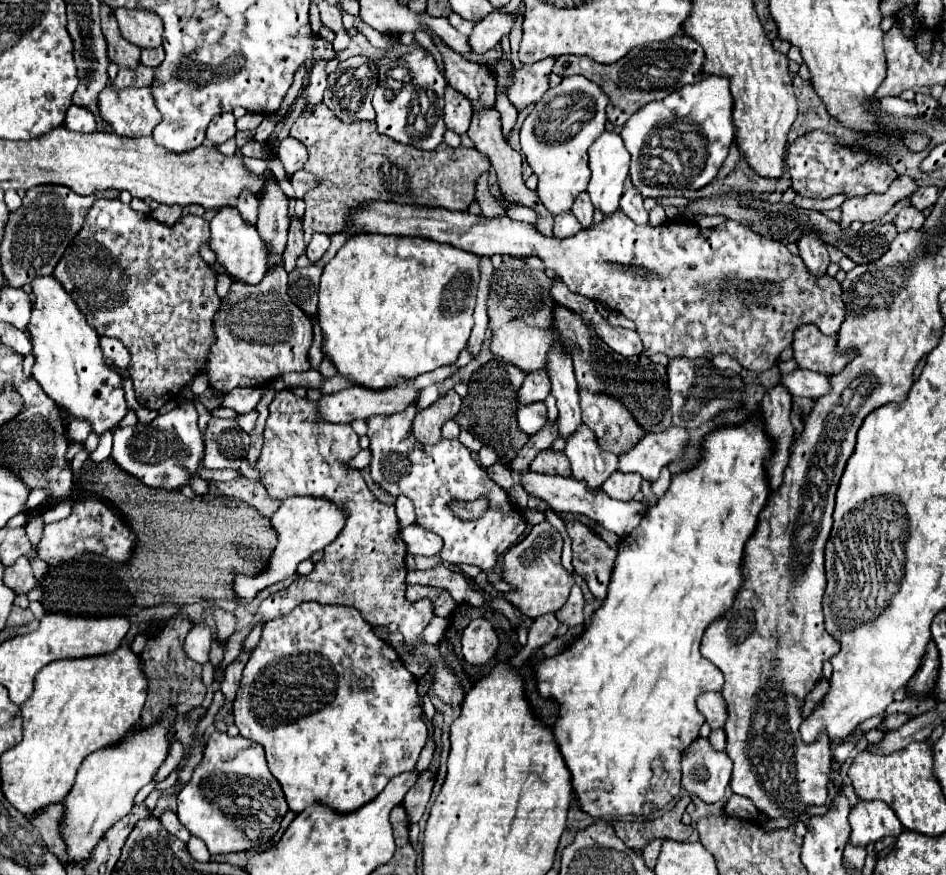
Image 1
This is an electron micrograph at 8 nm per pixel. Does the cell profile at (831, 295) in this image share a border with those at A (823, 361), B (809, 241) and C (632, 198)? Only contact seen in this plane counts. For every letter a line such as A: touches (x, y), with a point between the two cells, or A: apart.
A: touches (815, 327)
B: touches (807, 268)
C: touches (631, 218)

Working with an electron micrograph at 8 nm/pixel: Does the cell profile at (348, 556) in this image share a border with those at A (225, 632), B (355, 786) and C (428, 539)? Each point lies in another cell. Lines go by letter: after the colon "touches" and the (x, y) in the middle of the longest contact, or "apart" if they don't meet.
A: touches (228, 639)
B: touches (324, 604)
C: touches (403, 540)

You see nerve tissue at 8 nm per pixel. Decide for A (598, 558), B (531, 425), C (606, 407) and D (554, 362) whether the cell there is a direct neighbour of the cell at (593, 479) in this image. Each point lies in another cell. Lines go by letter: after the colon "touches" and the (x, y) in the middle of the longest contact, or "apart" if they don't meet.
A: apart
B: apart
C: touches (597, 440)
D: touches (575, 432)

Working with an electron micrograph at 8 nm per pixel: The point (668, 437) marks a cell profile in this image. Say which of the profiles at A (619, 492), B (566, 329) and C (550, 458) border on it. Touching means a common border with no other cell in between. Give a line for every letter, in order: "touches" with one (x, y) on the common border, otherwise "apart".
A: touches (632, 472)
B: touches (660, 431)
C: apart

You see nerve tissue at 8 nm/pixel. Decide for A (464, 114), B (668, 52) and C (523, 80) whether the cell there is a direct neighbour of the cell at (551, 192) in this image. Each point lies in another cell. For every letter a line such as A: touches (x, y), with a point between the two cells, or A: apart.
A: apart
B: touches (597, 85)
C: touches (542, 95)

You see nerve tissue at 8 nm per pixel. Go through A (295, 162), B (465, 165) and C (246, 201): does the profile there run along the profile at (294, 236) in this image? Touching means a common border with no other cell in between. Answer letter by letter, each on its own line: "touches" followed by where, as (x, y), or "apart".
A: apart
B: touches (303, 234)
C: apart

